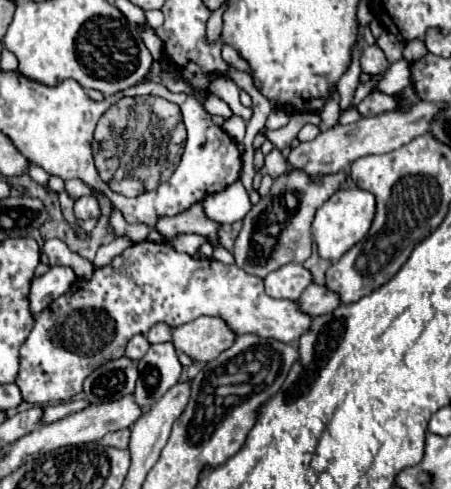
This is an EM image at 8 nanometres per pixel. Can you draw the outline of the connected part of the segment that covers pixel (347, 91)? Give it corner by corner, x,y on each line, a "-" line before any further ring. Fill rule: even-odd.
359,36
357,48
353,52
353,64
347,70
347,74
339,80
337,90
341,96
341,110
349,110
353,108
353,96
355,96
355,88
359,86
359,78
361,78
361,68
359,68
359,52
363,48
363,36

